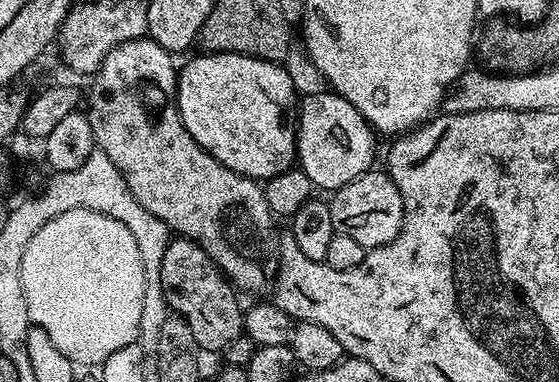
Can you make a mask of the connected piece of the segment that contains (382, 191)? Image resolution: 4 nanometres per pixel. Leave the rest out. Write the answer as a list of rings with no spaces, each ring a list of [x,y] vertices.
[[[381,169],[367,171],[334,192],[329,205],[336,234],[356,239],[367,250],[391,243],[403,224],[404,202],[401,201],[400,190],[390,175]]]

